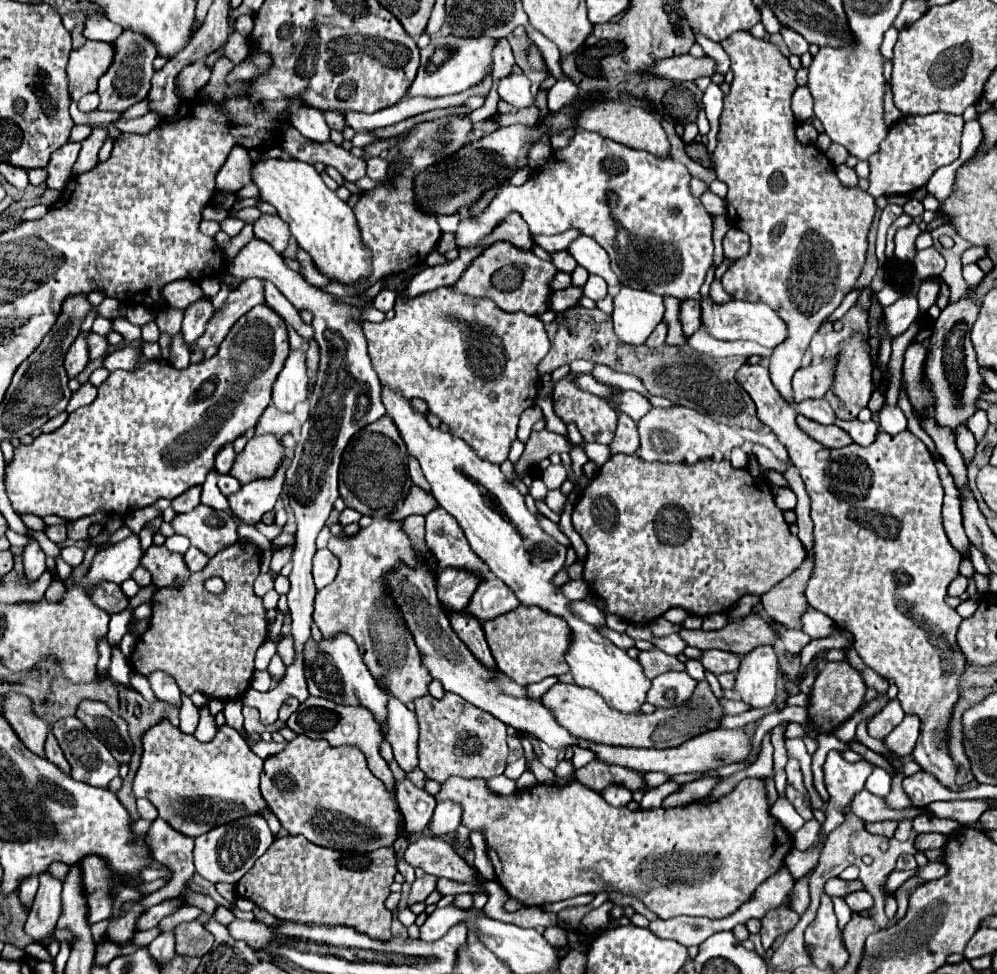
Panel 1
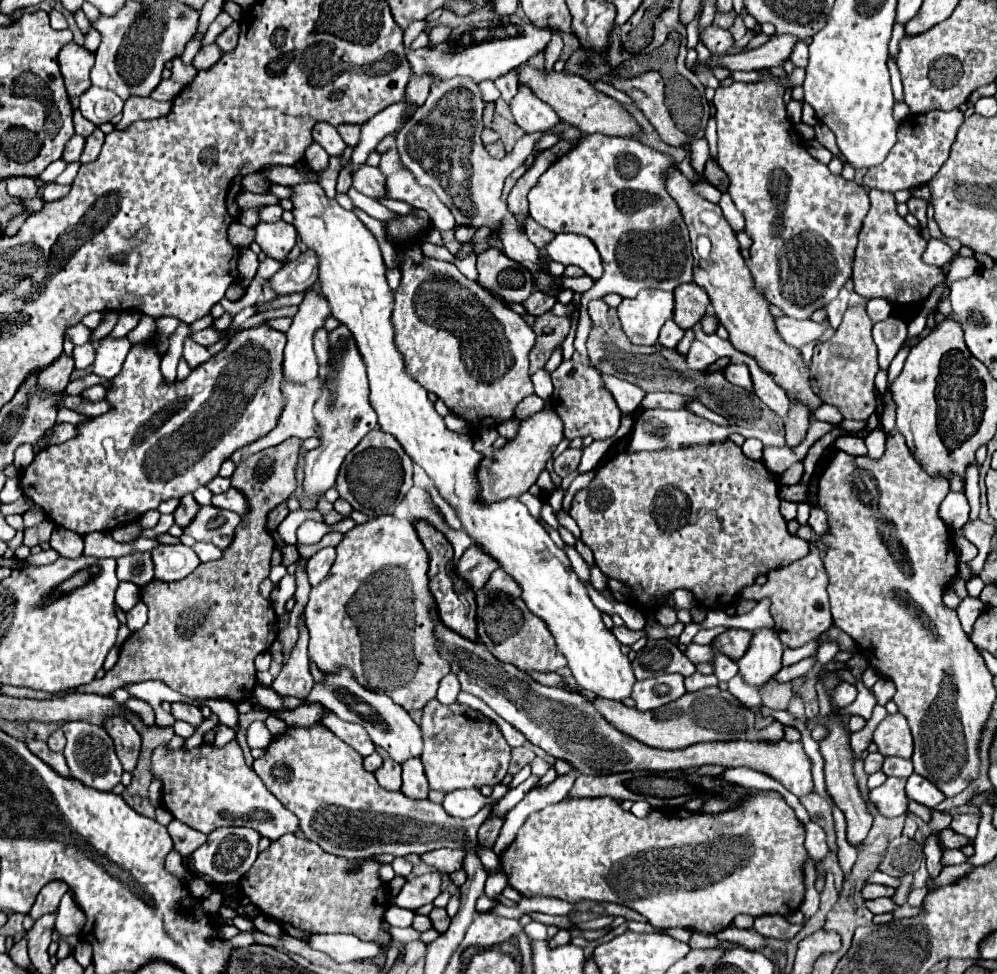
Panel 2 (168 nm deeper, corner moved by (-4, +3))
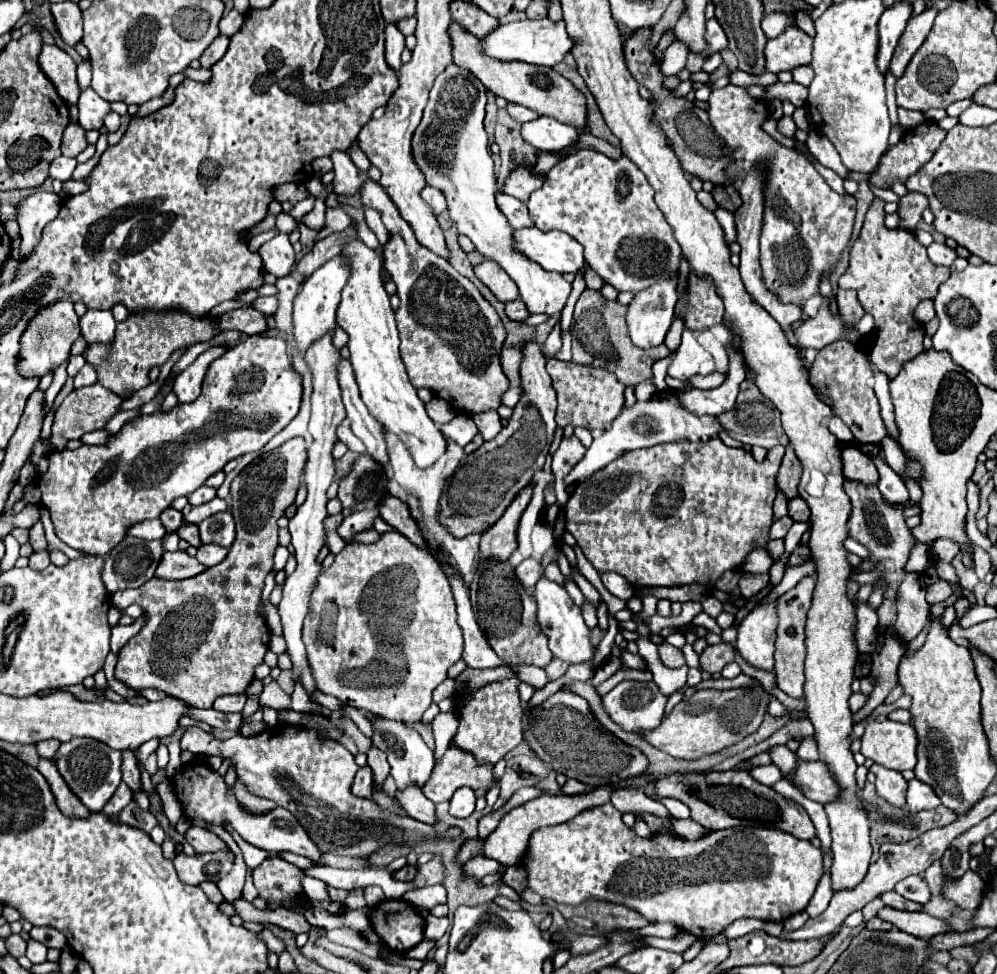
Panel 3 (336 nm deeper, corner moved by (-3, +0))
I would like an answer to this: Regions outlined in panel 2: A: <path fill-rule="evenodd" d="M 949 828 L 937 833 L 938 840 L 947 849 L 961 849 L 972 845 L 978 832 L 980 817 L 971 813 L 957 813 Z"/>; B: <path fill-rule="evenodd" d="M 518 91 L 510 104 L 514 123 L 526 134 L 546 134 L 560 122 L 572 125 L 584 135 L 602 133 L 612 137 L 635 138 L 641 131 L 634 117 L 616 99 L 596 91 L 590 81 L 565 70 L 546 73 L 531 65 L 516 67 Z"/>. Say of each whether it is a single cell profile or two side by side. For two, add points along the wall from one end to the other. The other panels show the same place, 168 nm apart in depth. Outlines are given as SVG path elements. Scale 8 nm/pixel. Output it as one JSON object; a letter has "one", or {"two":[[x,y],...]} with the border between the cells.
{"A":{"two":[[948,828],[961,834],[973,840]]},"B":{"two":[[518,86],[525,85],[536,97],[544,101],[561,121]]}}

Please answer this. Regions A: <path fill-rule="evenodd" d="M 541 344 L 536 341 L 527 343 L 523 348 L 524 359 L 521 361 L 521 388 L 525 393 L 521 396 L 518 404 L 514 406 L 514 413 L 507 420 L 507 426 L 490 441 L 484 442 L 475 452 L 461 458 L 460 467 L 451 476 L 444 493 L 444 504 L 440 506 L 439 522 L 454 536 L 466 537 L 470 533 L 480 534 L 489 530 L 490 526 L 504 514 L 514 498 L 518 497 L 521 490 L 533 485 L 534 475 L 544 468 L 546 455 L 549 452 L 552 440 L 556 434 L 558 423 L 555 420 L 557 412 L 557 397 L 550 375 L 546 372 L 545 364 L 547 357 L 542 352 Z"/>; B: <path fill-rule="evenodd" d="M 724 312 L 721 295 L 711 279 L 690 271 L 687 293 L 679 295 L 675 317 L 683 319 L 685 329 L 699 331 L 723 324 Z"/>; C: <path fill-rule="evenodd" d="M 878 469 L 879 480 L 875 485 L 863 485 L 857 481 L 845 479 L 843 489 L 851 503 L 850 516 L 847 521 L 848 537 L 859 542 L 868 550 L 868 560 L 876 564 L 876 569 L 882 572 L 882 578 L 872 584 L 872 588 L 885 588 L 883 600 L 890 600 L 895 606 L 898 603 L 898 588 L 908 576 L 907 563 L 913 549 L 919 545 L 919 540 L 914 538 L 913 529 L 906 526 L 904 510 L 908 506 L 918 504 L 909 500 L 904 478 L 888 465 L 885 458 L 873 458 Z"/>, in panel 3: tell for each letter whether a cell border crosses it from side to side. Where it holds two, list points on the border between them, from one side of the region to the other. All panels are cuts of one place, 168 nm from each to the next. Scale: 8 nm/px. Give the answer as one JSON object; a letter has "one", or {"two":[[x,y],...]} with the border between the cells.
{"A":"one","B":"one","C":{"two":[[876,483],[878,491],[891,504],[901,504],[908,499]]}}

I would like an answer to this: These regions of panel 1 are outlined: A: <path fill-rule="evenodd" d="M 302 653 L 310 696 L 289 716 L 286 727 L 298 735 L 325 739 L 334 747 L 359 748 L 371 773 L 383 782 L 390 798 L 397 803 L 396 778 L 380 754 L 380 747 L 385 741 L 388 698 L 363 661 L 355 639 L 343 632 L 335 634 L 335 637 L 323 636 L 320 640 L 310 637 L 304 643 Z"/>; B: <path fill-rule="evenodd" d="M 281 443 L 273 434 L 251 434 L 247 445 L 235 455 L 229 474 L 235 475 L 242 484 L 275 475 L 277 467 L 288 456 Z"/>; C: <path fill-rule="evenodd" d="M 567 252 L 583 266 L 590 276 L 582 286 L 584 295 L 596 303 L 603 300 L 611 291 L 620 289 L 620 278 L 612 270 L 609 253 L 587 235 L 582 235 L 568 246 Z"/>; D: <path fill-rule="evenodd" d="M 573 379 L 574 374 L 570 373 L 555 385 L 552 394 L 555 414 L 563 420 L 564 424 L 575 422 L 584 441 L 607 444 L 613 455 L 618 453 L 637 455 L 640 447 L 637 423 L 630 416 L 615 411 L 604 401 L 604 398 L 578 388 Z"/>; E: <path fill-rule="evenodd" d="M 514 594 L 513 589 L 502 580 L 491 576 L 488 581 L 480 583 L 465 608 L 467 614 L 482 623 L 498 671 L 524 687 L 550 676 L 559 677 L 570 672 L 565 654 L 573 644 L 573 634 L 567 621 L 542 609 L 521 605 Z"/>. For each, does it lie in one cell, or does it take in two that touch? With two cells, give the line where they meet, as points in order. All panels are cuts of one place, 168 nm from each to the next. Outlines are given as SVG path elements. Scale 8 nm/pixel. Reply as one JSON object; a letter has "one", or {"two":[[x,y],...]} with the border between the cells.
{"A":{"two":[[310,696],[322,696],[338,703],[364,705],[377,719],[383,733]]},"B":"one","C":{"two":[[590,274],[595,273],[601,277],[611,290]]},"D":{"two":[[619,413],[616,430],[608,445]]},"E":{"two":[[520,605],[501,614],[482,623]]}}

